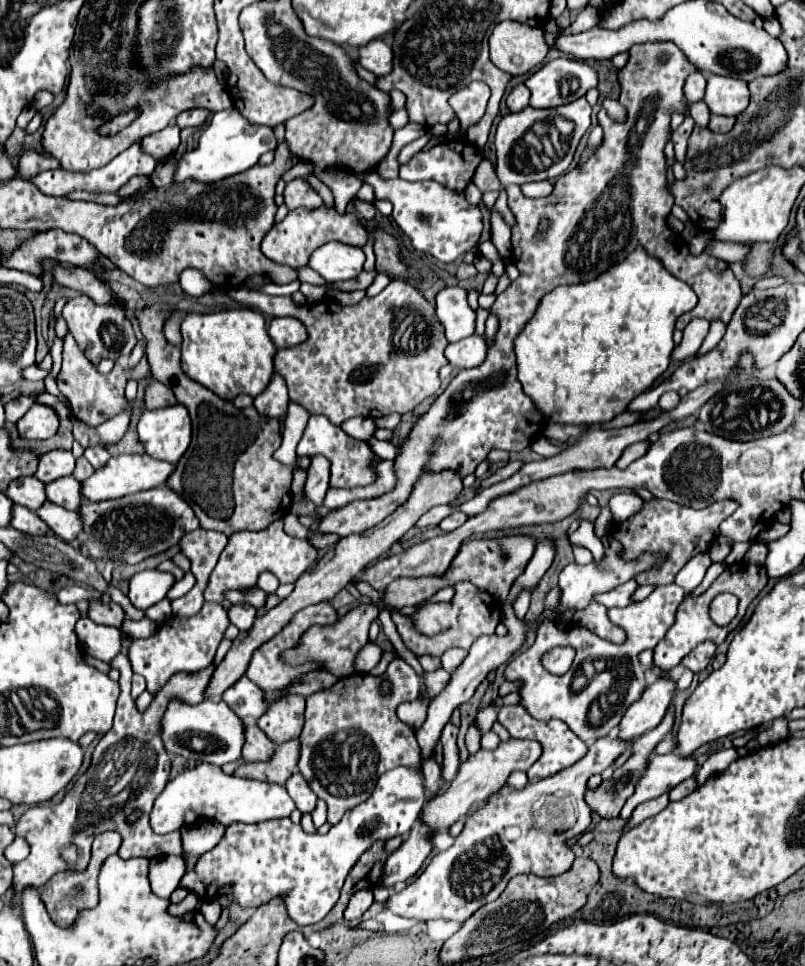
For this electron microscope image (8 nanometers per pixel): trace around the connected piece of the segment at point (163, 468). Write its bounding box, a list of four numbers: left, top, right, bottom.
[82,453,174,501]

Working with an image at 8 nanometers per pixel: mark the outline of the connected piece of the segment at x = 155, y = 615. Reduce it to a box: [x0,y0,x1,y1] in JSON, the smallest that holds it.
[145,598,172,623]

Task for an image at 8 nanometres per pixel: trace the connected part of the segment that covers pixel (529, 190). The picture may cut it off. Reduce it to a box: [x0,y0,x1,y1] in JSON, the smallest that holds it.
[520,181,552,197]

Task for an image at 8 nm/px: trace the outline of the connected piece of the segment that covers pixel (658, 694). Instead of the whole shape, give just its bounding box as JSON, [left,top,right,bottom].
[618,679,676,743]

